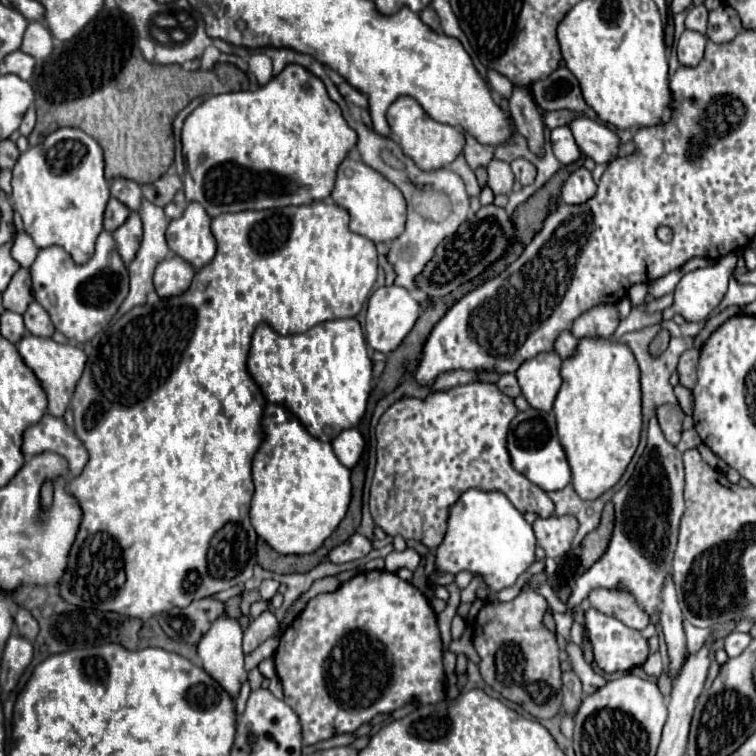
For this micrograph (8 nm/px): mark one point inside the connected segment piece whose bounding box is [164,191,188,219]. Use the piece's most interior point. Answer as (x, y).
(175, 208)

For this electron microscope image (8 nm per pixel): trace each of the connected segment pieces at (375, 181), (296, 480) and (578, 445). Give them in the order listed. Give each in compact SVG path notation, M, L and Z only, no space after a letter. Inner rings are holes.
M344 159L336 173L336 185L332 191L332 201L350 213L350 231L368 237L370 241L390 241L402 233L406 225L406 203L398 187L394 187L386 177L378 175L372 167L362 161Z
M266 403L262 415L264 439L252 461L254 497L252 525L272 549L284 555L316 551L344 519L350 503L350 469L332 451L330 443L314 439L284 407Z
M584 337L578 341L576 351L562 361L562 387L554 401L554 415L558 425L560 445L572 469L574 491L582 499L596 499L610 487L614 487L626 471L642 431L642 393L640 393L640 369L634 353L628 345L604 337Z

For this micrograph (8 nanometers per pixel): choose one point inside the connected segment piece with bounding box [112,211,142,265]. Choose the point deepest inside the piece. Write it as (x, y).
(128, 237)

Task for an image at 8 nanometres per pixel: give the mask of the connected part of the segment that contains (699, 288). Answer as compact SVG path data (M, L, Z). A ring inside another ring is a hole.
M730 253L730 255L724 255L718 261L718 265L714 265L714 267L702 267L702 269L686 273L680 279L680 283L676 285L674 305L670 309L666 309L664 315L662 315L664 321L672 319L676 313L680 313L686 321L704 321L714 311L714 307L718 307L718 303L722 301L722 297L728 289L728 281L730 281L730 275L732 275L734 267L736 267L736 255Z

